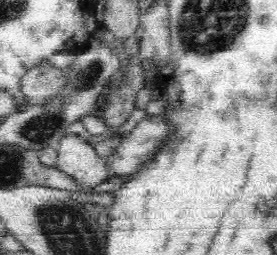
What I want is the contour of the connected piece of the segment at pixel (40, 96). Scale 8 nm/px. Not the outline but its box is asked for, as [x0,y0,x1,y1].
[21,61,67,104]

